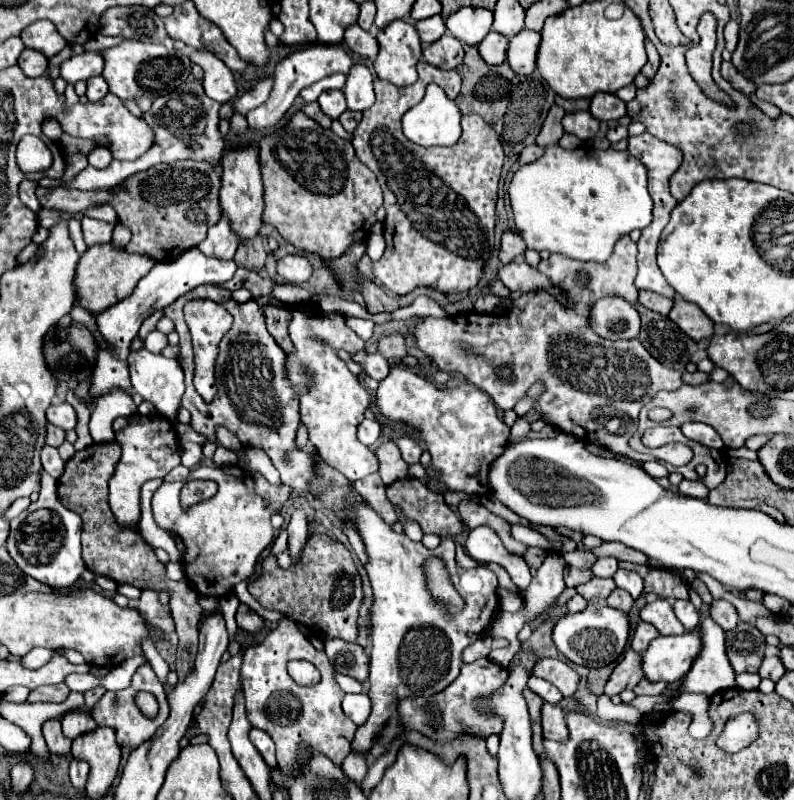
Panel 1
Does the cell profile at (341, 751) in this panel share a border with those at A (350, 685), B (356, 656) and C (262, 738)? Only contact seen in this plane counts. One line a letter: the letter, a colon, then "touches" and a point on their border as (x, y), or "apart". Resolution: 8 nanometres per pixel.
A: touches (338, 684)
B: touches (329, 660)
C: touches (271, 740)

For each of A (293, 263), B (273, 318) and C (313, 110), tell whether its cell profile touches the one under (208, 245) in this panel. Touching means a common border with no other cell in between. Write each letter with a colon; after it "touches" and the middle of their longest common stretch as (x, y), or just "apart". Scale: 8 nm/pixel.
A: apart
B: apart
C: apart

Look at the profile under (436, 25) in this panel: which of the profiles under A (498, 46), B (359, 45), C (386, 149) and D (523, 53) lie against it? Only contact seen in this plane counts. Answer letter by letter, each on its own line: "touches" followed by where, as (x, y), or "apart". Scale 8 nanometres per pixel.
A: apart
B: apart
C: touches (435, 40)
D: apart

